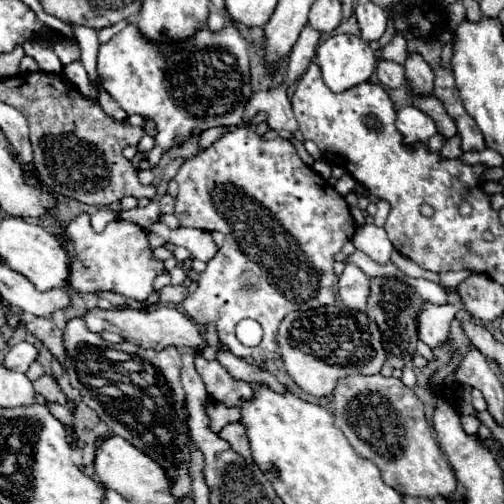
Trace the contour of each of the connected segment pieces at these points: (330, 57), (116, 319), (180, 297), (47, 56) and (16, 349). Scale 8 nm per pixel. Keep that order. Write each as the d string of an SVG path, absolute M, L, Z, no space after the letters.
M334 35L326 39L316 53L324 83L340 93L370 79L376 69L376 57L368 45L354 35Z
M94 307L90 311L84 313L82 317L88 325L90 331L94 333L102 333L102 331L112 331L122 335L126 341L140 345L142 349L154 349L160 351L164 347L192 347L192 349L200 349L200 331L198 325L188 319L184 313L180 313L178 309L172 307L158 307L158 309L148 309L148 311L136 311L136 309L100 309Z
M168 285L160 290L160 304L181 303L187 297L189 292L190 289L183 285Z
M26 39L22 47L24 47L26 55L32 55L32 57L38 61L38 65L40 65L42 71L60 73L60 71L64 69L64 65L60 63L60 59L56 57L56 53L54 53L52 47L42 47L42 45L38 45L34 39Z
M24 341L24 343L14 345L14 347L8 351L8 355L6 355L6 359L4 359L4 367L14 369L14 371L20 371L20 373L26 373L28 365L30 365L32 361L36 361L36 349L34 349L34 345L30 345L30 343Z

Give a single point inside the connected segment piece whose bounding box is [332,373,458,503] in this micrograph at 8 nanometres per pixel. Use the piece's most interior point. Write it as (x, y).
(384, 421)

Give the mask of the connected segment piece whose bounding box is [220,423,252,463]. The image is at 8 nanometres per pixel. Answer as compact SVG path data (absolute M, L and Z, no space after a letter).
M228 423L222 431L220 437L226 439L234 451L238 451L248 463L252 463L252 455L250 455L250 445L248 445L248 437L246 437L246 429L240 423Z

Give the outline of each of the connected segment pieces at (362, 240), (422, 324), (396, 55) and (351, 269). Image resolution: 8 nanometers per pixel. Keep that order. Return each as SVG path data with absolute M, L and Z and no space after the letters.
M366 225L364 229L360 229L354 235L354 245L356 245L356 249L364 251L370 259L374 259L380 265L390 263L390 255L394 251L386 231L376 225Z
M422 299L422 307L416 313L418 337L430 347L440 347L448 337L450 321L454 319L454 315L456 315L456 307L434 305L434 303Z
M400 33L382 49L382 59L390 59L390 61L398 61L398 63L404 63L408 59L406 39L402 39Z
M346 263L340 275L340 297L348 309L362 311L366 307L370 291L368 283L370 279L360 267L356 267L354 263Z

